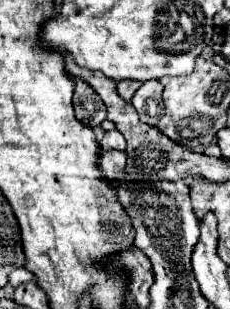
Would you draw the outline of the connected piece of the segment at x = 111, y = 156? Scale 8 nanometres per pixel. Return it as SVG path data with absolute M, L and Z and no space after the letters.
M103 151L99 155L99 165L101 165L101 173L107 179L113 179L117 183L125 181L121 177L121 173L125 169L125 153L123 151Z

